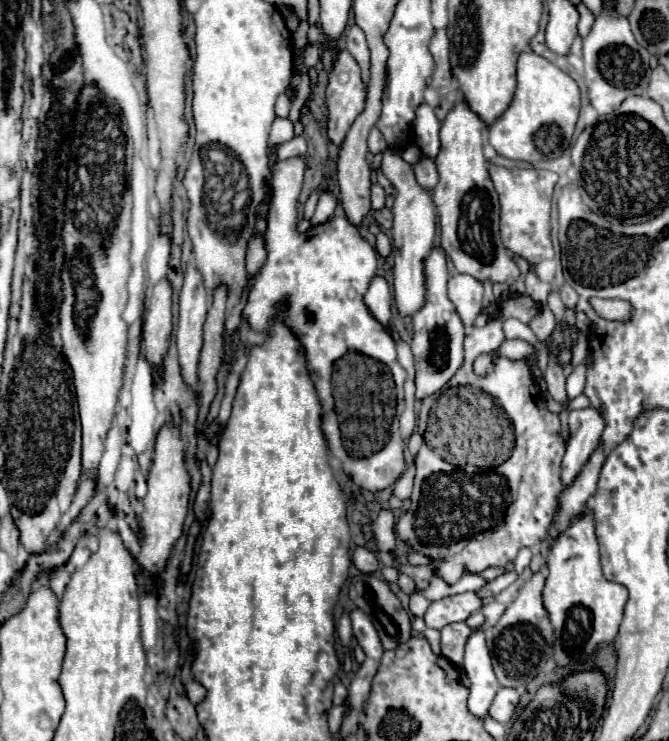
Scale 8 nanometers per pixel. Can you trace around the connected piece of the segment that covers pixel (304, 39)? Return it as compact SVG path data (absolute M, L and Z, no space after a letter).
M300 20L300 26L296 28L296 32L292 32L292 40L294 40L294 50L306 50L308 46L308 20Z

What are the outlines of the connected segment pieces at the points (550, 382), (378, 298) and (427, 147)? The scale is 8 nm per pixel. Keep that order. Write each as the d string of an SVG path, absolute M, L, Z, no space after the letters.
M550 354L550 364L548 364L548 370L546 370L546 374L544 374L544 380L546 380L546 386L548 386L550 396L552 396L556 402L568 404L566 376L564 376L562 368L558 366L558 362L552 358L552 354Z
M374 276L366 294L364 294L364 304L368 306L370 314L382 324L388 326L390 316L392 316L392 294L390 286L382 276Z
M422 102L416 108L416 122L414 122L414 132L418 138L420 150L428 158L436 158L440 152L440 120L434 114L434 108Z

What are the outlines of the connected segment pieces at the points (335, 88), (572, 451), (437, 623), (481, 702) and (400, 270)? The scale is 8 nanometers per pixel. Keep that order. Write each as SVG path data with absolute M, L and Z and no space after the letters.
M342 50L330 72L326 86L328 104L328 136L338 146L350 130L354 118L364 110L366 88L362 82L362 70L348 50Z
M588 406L582 410L568 412L568 426L570 426L570 440L566 446L566 454L562 460L562 482L568 486L572 478L580 472L584 462L596 450L600 436L606 428L606 420L600 410Z
M464 592L464 594L456 594L456 596L442 598L438 602L432 602L424 620L428 628L441 630L446 624L464 622L472 612L480 608L482 608L482 602L476 596L476 592Z
M482 628L474 630L466 644L464 654L464 672L468 676L468 708L478 718L484 718L488 714L488 706L492 704L492 698L496 696L496 690L500 688L500 682L492 668L492 658L486 646L486 634Z
M384 152L382 170L386 178L396 186L394 200L394 226L392 226L392 246L394 246L394 300L400 316L414 314L424 306L424 254L432 250L436 236L436 204L432 194L422 188L414 176L414 168L400 158L400 154Z

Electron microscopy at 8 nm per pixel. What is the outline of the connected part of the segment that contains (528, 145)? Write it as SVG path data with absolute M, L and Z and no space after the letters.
M534 52L518 56L518 86L510 106L488 126L488 140L494 150L510 160L536 162L560 156L572 140L580 110L578 84L558 66Z

